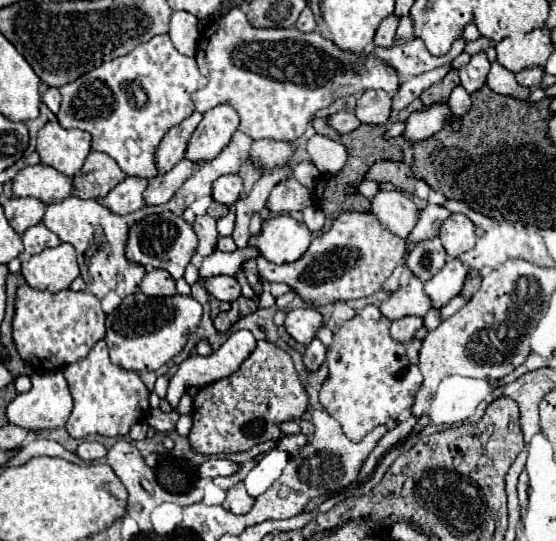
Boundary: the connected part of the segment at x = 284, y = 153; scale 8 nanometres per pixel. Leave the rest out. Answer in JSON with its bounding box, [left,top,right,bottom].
[251,139,293,171]

